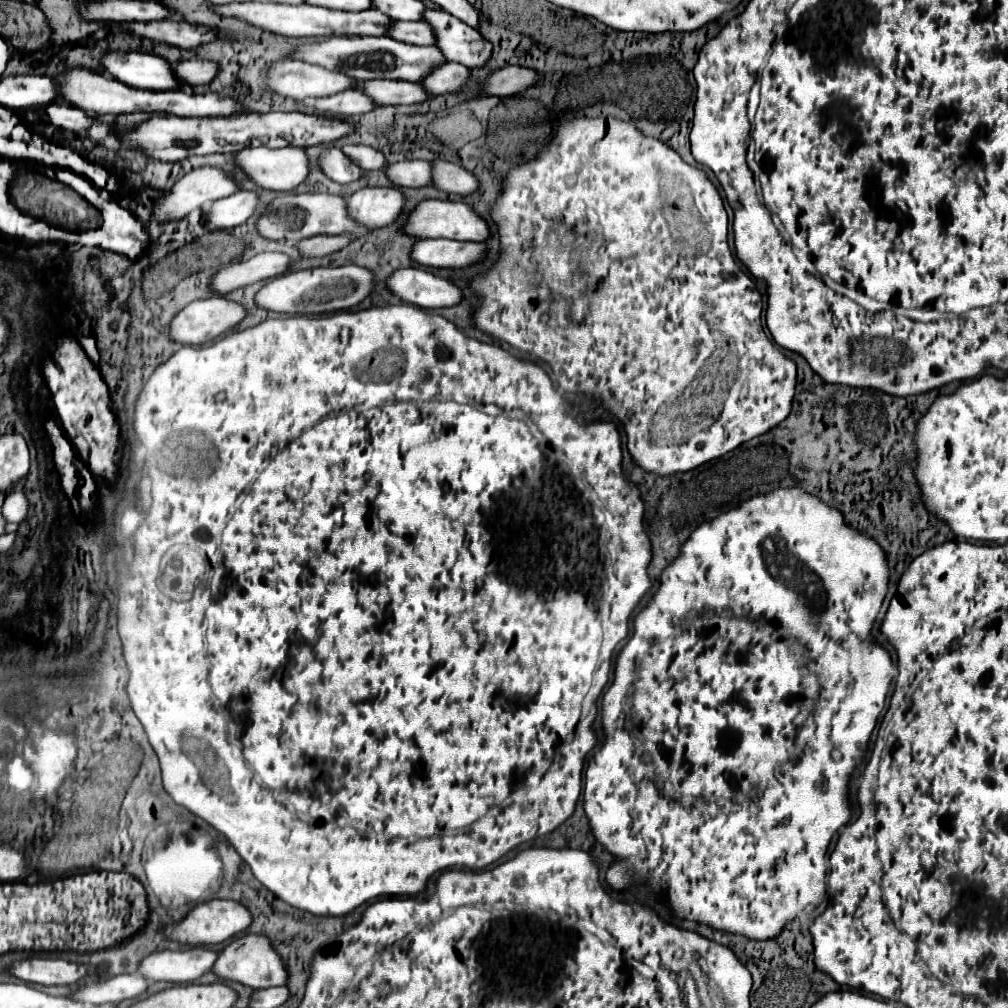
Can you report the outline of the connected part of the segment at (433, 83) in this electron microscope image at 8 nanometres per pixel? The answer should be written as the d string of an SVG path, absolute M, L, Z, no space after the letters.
M447 62L441 64L431 74L431 78L423 78L419 84L423 84L423 88L427 88L431 94L447 94L459 90L467 82L467 78L469 78L469 68L457 62Z

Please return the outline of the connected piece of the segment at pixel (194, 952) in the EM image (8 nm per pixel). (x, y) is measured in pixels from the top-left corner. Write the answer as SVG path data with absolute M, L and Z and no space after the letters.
M191 946L183 950L153 952L137 966L137 974L149 982L187 984L207 974L217 960L217 952L205 946Z

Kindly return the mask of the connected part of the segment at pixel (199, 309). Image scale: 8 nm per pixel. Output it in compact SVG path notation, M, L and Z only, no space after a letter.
M211 296L187 304L169 324L171 340L199 346L215 340L245 318L245 308L223 296Z

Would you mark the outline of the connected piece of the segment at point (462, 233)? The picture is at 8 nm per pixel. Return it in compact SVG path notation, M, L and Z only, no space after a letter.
M423 200L407 216L401 232L413 238L451 238L463 242L485 242L489 238L489 226L463 202L449 200Z

